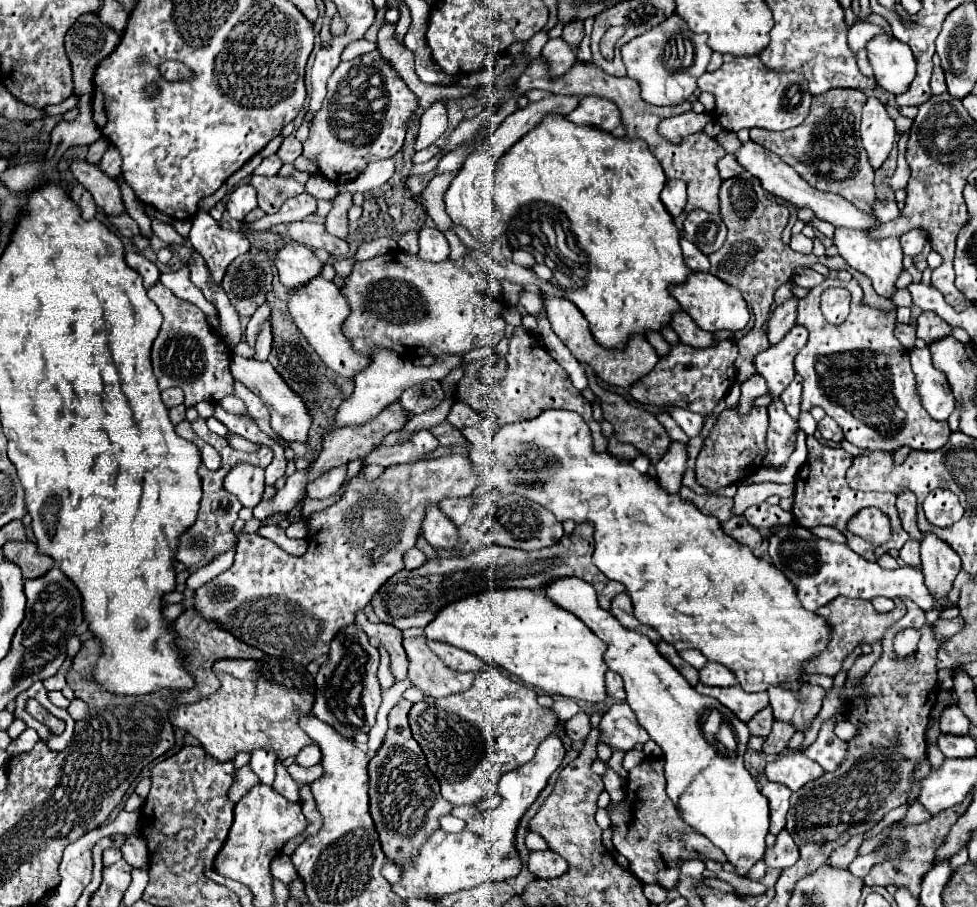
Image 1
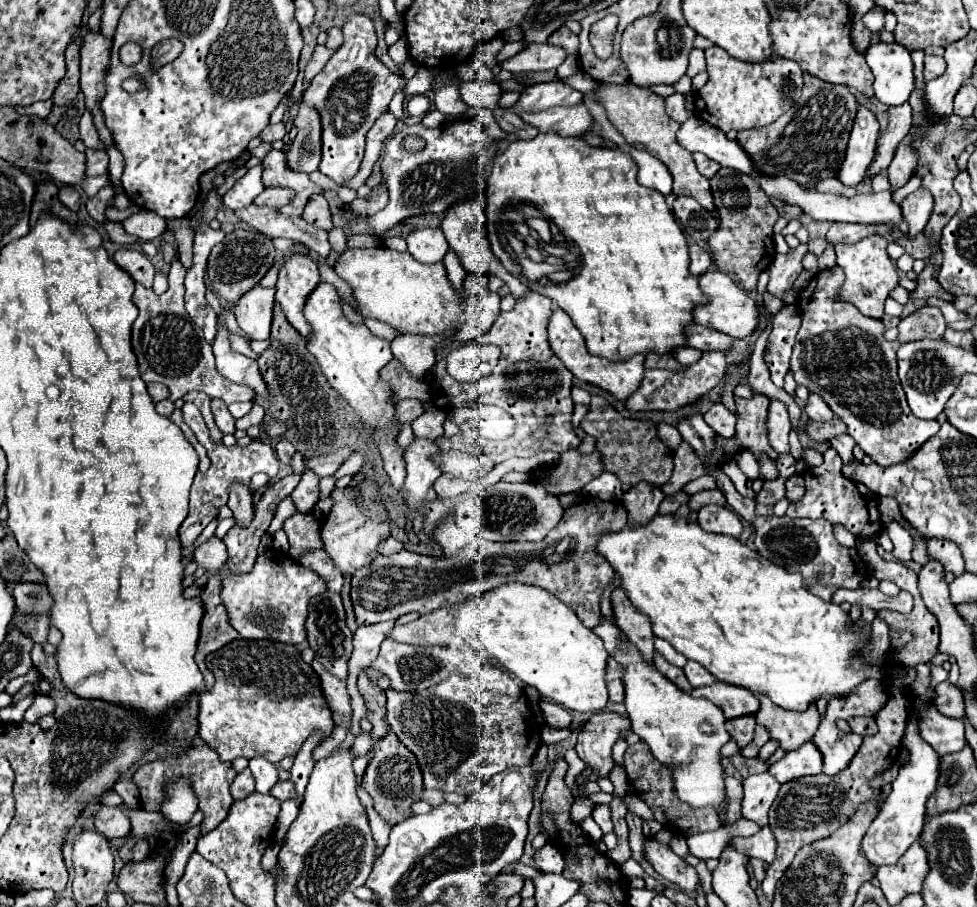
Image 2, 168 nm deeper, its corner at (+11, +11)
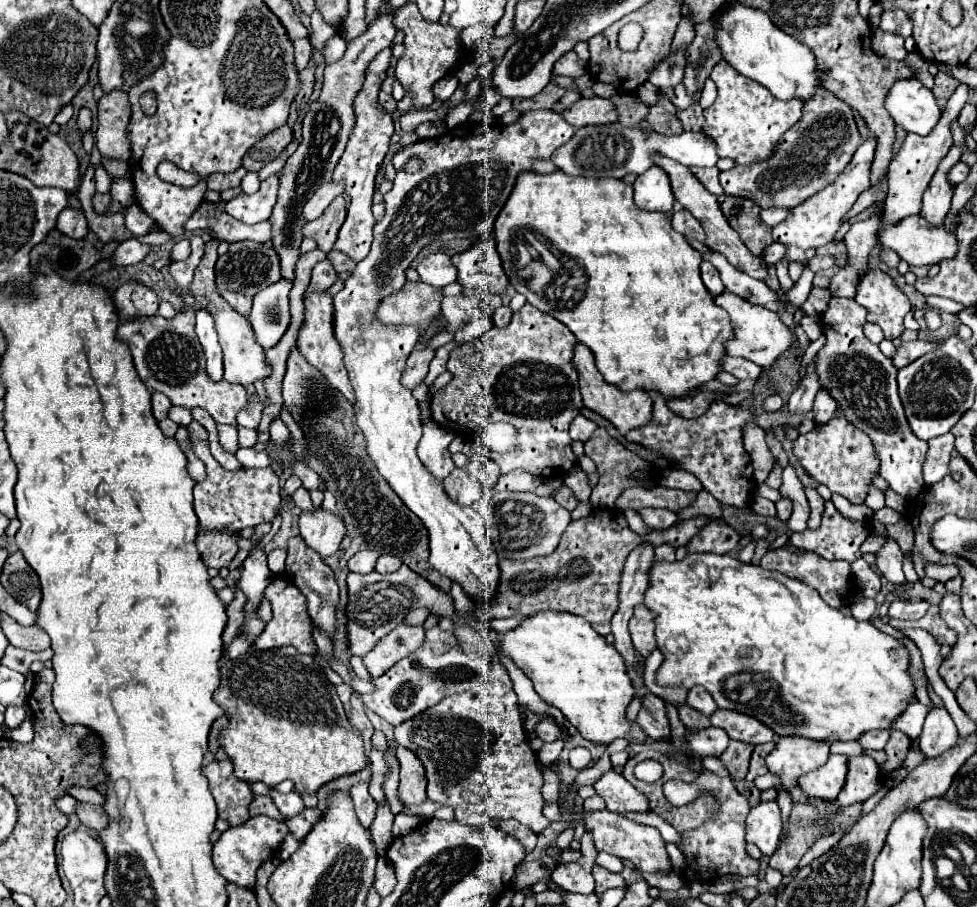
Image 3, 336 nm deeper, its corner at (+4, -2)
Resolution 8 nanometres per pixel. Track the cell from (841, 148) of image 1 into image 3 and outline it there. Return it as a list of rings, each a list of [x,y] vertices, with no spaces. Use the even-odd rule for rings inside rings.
[[[821,87],[811,99],[807,99],[799,123],[783,135],[767,159],[751,165],[735,165],[733,169],[723,171],[719,179],[727,195],[753,199],[763,209],[795,207],[833,183],[833,179],[837,179],[847,167],[861,141],[851,107]]]

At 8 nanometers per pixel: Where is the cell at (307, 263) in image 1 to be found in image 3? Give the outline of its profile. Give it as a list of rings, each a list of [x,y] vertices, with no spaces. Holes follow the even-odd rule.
[[[313,291],[307,293],[303,297],[303,305],[305,305],[305,315],[303,315],[303,323],[299,327],[297,333],[297,347],[303,353],[303,357],[317,369],[323,373],[323,377],[331,383],[331,387],[335,387],[337,391],[341,391],[349,401],[353,399],[353,389],[349,385],[347,379],[347,369],[343,365],[343,353],[339,349],[339,343],[333,335],[333,297],[327,291]]]

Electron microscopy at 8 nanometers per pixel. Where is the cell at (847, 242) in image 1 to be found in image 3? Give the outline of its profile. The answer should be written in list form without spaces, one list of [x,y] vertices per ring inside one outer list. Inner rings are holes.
[[[869,269],[865,275],[861,275],[855,301],[867,307],[867,319],[883,329],[885,339],[897,339],[903,333],[903,317],[911,311],[911,303],[889,273]]]

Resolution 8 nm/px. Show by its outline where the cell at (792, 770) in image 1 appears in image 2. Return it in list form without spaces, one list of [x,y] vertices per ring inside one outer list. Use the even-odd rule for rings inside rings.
[[[806,742],[800,750],[788,752],[780,762],[770,766],[768,772],[780,780],[780,784],[802,776],[822,774],[822,752],[812,742]]]

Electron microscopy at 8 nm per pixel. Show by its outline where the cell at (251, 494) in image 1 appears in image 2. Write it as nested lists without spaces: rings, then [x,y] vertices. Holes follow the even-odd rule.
[[[242,484],[232,486],[232,498],[228,500],[228,508],[234,512],[234,520],[240,528],[246,528],[254,518],[254,504],[250,490]]]

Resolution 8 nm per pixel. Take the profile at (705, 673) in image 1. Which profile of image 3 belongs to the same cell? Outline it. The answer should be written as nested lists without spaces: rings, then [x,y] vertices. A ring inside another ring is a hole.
[[[693,687],[687,693],[687,705],[701,711],[701,713],[705,713],[705,715],[711,715],[717,709],[715,701],[711,699],[711,695],[703,687]]]

